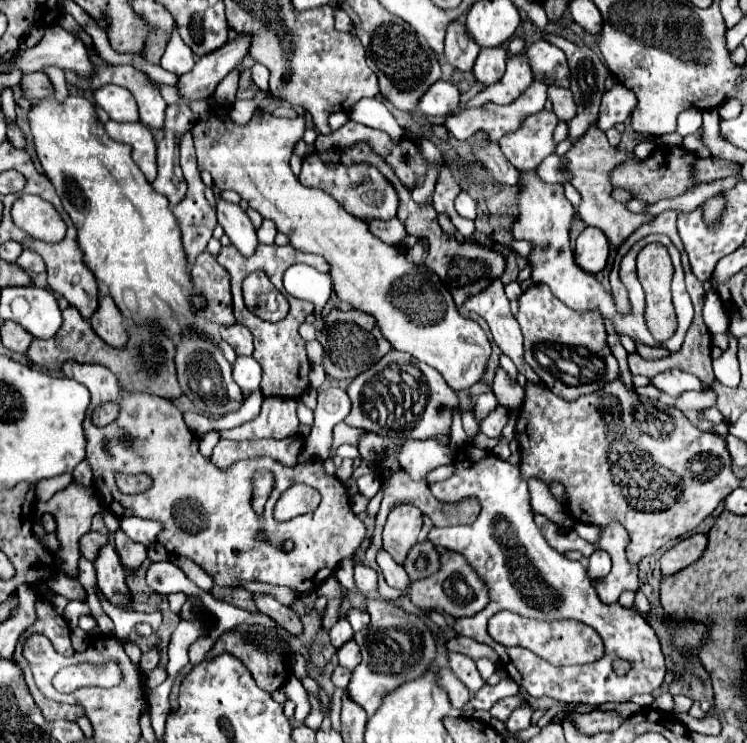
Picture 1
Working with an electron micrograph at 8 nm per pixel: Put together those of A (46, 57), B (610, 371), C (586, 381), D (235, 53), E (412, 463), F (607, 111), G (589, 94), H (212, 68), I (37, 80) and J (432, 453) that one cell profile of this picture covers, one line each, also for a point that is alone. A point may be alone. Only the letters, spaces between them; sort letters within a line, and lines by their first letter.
A
B C
D H
E J
F
G
I

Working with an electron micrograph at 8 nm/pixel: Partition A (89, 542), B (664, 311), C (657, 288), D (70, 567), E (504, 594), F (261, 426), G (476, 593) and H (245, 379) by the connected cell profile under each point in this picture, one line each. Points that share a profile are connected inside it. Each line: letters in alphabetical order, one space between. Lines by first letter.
A
B C
D
E
F
G
H

